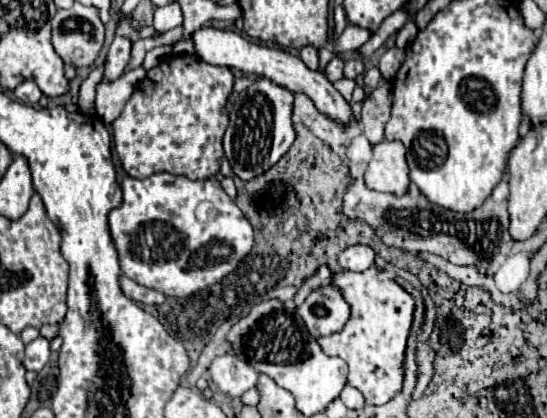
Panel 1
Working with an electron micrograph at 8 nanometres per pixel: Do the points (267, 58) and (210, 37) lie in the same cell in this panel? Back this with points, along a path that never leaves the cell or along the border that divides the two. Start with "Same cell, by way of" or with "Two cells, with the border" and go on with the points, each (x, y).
Same cell, by way of (256, 55)

